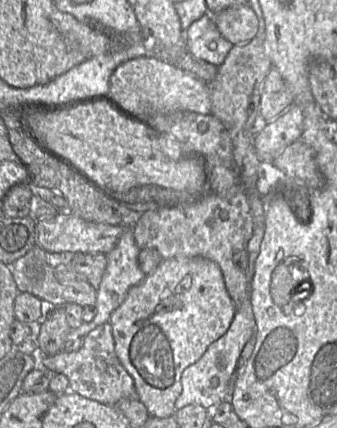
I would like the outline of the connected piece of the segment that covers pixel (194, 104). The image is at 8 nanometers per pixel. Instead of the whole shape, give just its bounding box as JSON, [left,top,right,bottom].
[108,55,211,118]

